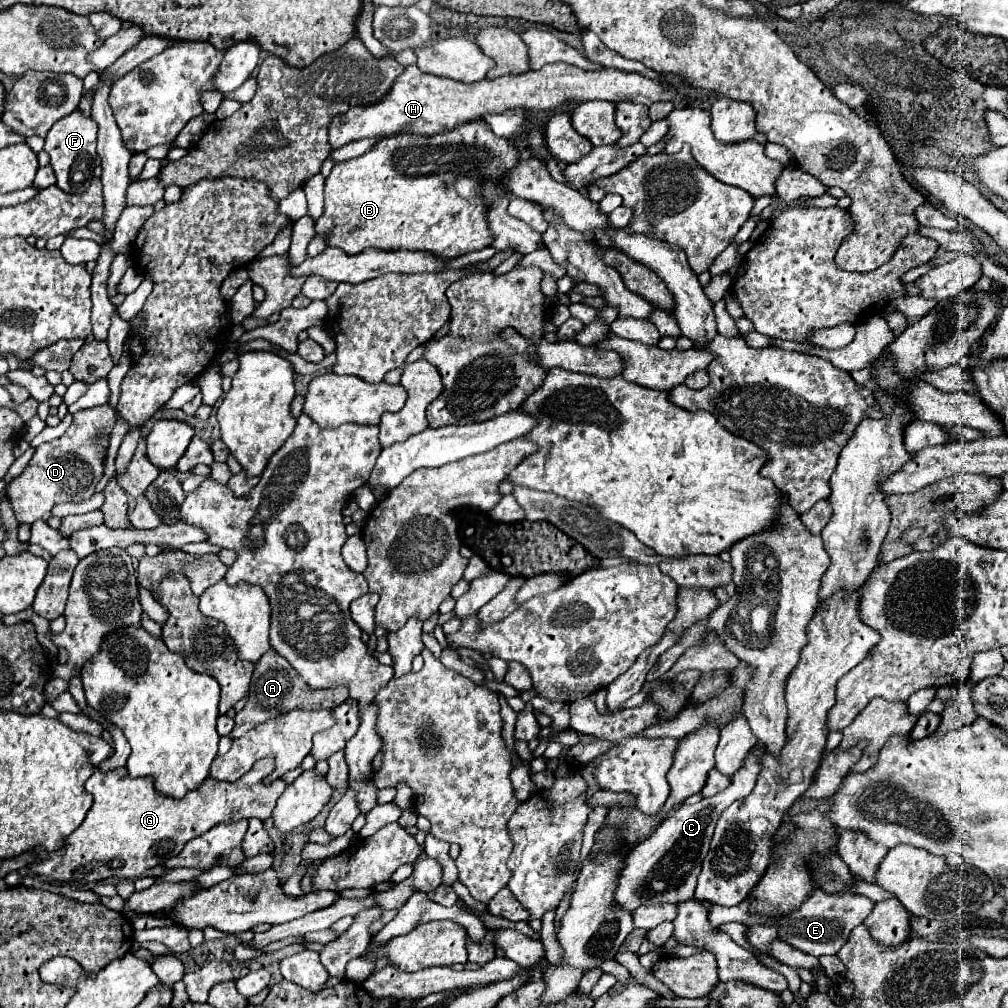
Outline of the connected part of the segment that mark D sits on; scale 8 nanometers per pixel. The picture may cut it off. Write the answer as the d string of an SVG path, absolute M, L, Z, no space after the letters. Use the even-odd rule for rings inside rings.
M110 405L82 409L82 411L74 413L72 425L68 427L68 431L62 437L52 439L50 443L42 443L34 451L24 473L6 485L8 501L12 503L14 515L20 523L32 525L38 519L48 519L50 509L56 503L62 503L62 501L80 503L94 495L94 487L104 475L102 459L104 459L104 451L108 447L108 435L114 427L114 421L116 421L116 417L114 417L114 411ZM96 431L106 433L106 437L100 439L98 443L94 441Z

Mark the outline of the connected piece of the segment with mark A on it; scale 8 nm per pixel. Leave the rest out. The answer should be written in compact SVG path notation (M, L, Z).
M268 651L258 663L256 663L256 669L254 669L254 675L252 675L252 683L250 683L250 693L248 693L248 701L244 705L242 711L236 713L234 721L234 729L232 733L228 735L230 739L236 739L236 737L242 737L246 731L254 729L256 725L272 719L272 717L278 717L280 713L288 713L296 707L300 709L320 709L320 705L326 705L326 691L314 691L308 687L308 683L304 683L304 679L296 673L296 669L292 669L292 665L276 655L276 651Z

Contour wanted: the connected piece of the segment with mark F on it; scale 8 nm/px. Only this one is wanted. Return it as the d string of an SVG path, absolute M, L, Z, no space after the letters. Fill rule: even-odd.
M72 111L70 115L62 117L54 127L48 131L46 147L44 151L50 155L50 165L56 173L56 185L66 193L82 193L90 187L90 181L94 177L92 169L96 163L96 121L86 117L82 111Z

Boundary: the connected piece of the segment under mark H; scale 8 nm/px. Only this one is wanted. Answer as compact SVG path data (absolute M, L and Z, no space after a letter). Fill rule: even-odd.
M550 63L542 69L526 71L520 75L502 75L496 79L482 79L476 83L452 81L436 75L422 73L416 65L408 65L404 73L396 79L390 93L376 105L354 107L344 115L338 115L330 125L330 145L338 149L360 137L380 137L396 133L418 133L436 135L448 131L460 123L480 119L484 113L498 113L506 109L526 107L536 111L556 109L564 103L582 103L590 99L604 101L632 101L642 105L652 105L656 101L674 101L678 91L674 85L662 85L656 79L648 79L640 73L630 73L622 69L596 69L584 71L568 63Z

